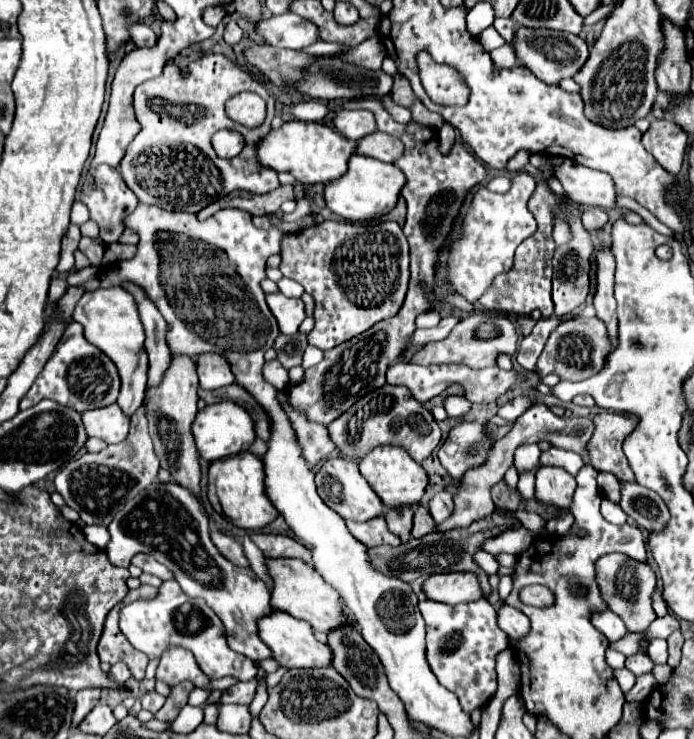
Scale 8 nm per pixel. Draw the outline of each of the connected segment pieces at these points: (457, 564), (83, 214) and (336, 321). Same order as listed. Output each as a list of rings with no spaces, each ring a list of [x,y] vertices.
[[[498,510],[498,512],[494,512],[494,514],[490,514],[482,520],[472,522],[468,528],[458,528],[458,530],[448,530],[448,532],[432,532],[432,534],[426,534],[424,538],[420,538],[420,540],[412,538],[406,544],[400,544],[396,548],[394,546],[376,546],[376,548],[368,548],[366,552],[370,556],[372,566],[378,572],[382,572],[386,576],[396,576],[404,582],[414,582],[420,576],[428,578],[432,574],[444,574],[444,572],[474,572],[478,576],[478,582],[480,582],[482,590],[484,590],[484,596],[488,596],[490,594],[488,574],[484,570],[480,570],[478,566],[474,566],[472,554],[476,550],[480,550],[480,544],[486,538],[498,536],[498,532],[504,532],[516,522],[506,512],[500,514],[500,510]]]
[[[74,202],[74,206],[72,206],[72,222],[74,224],[84,224],[89,219],[90,214],[87,206],[80,204],[80,202]]]
[[[326,220],[314,228],[302,230],[298,234],[290,234],[282,246],[282,262],[280,272],[298,284],[314,298],[316,310],[314,320],[316,326],[308,334],[308,344],[320,350],[330,350],[366,330],[370,330],[380,320],[392,318],[402,308],[406,290],[408,290],[408,242],[402,234],[402,228],[394,220]]]

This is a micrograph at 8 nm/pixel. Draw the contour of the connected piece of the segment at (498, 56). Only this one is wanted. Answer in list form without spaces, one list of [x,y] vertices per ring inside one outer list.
[[[504,44],[504,46],[496,48],[496,50],[492,50],[490,58],[496,64],[496,68],[514,68],[518,64],[518,58],[516,58],[514,48],[510,44]]]

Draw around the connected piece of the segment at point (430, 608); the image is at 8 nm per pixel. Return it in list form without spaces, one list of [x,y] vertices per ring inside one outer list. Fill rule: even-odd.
[[[422,598],[420,612],[426,620],[426,658],[428,658],[432,672],[436,674],[438,682],[458,696],[462,708],[468,714],[474,708],[484,706],[492,698],[492,694],[496,692],[496,670],[494,670],[496,660],[494,658],[498,652],[508,648],[508,638],[496,624],[496,610],[492,608],[492,604],[486,598],[480,598],[480,600],[468,602],[468,604],[448,606],[448,604],[430,600],[430,598]]]

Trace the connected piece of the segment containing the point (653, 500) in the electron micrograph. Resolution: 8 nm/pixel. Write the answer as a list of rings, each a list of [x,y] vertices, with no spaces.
[[[622,484],[622,510],[646,532],[660,532],[670,522],[666,502],[640,484]]]

